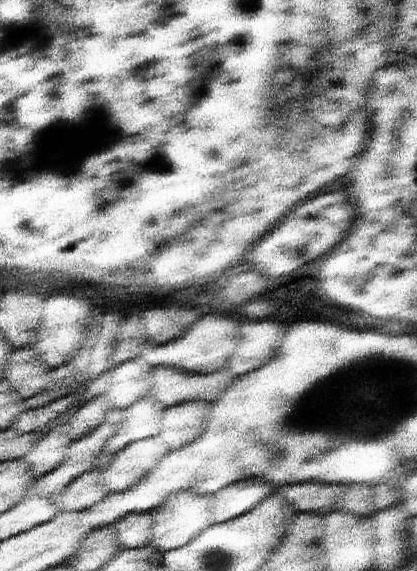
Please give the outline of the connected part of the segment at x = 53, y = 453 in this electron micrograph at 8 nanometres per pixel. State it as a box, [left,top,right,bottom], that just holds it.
[24,423,73,478]

